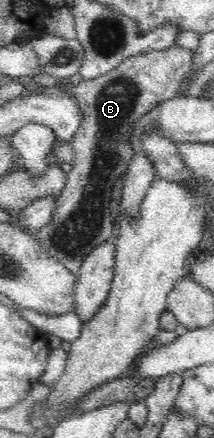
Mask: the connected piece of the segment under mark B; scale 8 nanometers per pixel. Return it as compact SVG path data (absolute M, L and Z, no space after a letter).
M179 46L135 55L123 60L103 76L82 80L77 85L55 84L78 102L82 119L71 140L74 158L67 167L66 185L57 197L58 206L52 222L32 234L52 258L64 265L78 279L85 256L111 238L116 216L109 208L113 186L129 170L129 162L138 152L129 138L135 122L153 106L171 100L177 94L182 78L189 72L194 51Z

